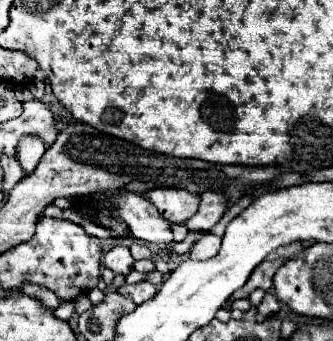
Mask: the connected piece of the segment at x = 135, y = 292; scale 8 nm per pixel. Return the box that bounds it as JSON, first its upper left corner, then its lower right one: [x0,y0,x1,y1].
[119,282,157,304]

